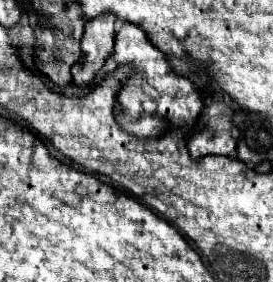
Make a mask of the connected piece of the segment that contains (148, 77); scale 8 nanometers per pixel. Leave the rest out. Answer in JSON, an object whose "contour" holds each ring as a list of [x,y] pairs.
{"contour":[[[131,23],[121,25],[115,35],[113,61],[117,69],[131,67],[134,71],[115,97],[115,119],[125,133],[135,135],[137,139],[147,139],[161,137],[171,126],[186,131],[193,129],[204,107],[203,97],[191,81],[173,73],[163,53],[147,41],[147,35],[139,27]]]}

